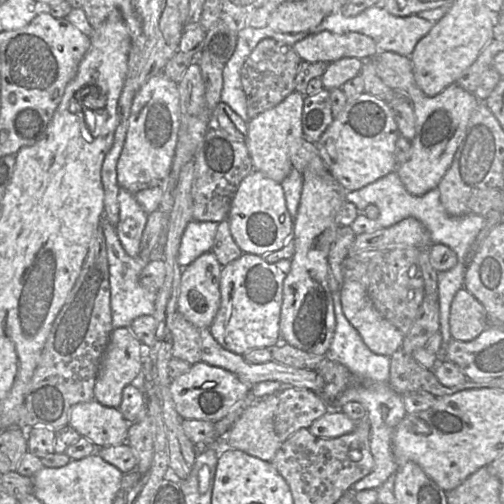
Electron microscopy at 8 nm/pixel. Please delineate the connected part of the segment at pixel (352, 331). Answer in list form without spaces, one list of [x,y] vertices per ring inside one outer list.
[[[340,290],[331,293],[336,326],[326,356],[328,359],[343,364],[354,376],[354,383],[338,398],[334,404],[334,409],[341,409],[348,402],[359,402],[365,407],[366,418],[370,425],[370,451],[374,459],[374,468],[371,473],[357,481],[350,491],[378,489],[391,475],[395,474],[399,467],[393,453],[392,437],[395,428],[407,413],[402,395],[397,393],[389,383],[390,357],[375,354],[366,346],[360,334],[343,313]]]

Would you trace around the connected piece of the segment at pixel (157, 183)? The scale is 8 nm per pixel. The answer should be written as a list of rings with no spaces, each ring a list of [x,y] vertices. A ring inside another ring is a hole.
[[[159,73],[142,85],[133,98],[126,138],[117,163],[119,186],[135,195],[147,215],[159,210],[162,185],[171,171],[179,128],[178,85]]]

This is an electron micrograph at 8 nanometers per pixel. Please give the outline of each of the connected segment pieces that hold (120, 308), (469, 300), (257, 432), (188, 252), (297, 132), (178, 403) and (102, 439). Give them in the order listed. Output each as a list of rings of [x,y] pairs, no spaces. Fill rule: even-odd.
[[[104,216],[102,217],[100,227],[105,237],[109,263],[110,303],[113,330],[121,327],[129,328],[135,318],[142,315],[154,315],[158,289],[145,288],[139,282],[141,271],[150,261],[143,260],[138,256],[129,256],[116,234],[115,226],[111,225]]]
[[[466,288],[459,289],[452,300],[449,314],[452,339],[472,341],[489,325],[484,306]]]
[[[277,394],[249,405],[226,434],[227,445],[271,462],[282,443],[274,428],[277,405]]]
[[[194,219],[187,224],[178,253],[178,262],[182,268],[187,267],[200,255],[211,250],[217,227],[217,222]]]
[[[297,91],[289,94],[277,106],[268,109],[254,118],[247,125],[245,144],[247,146],[253,168],[281,184],[293,169],[290,160],[290,148],[303,137],[302,111],[305,96]]]
[[[200,361],[173,379],[169,388],[175,408],[183,419],[216,422],[225,417],[238,400],[247,396],[251,386],[225,369]]]
[[[92,399],[75,404],[69,424],[97,448],[127,442],[129,424],[118,408],[107,407]]]

